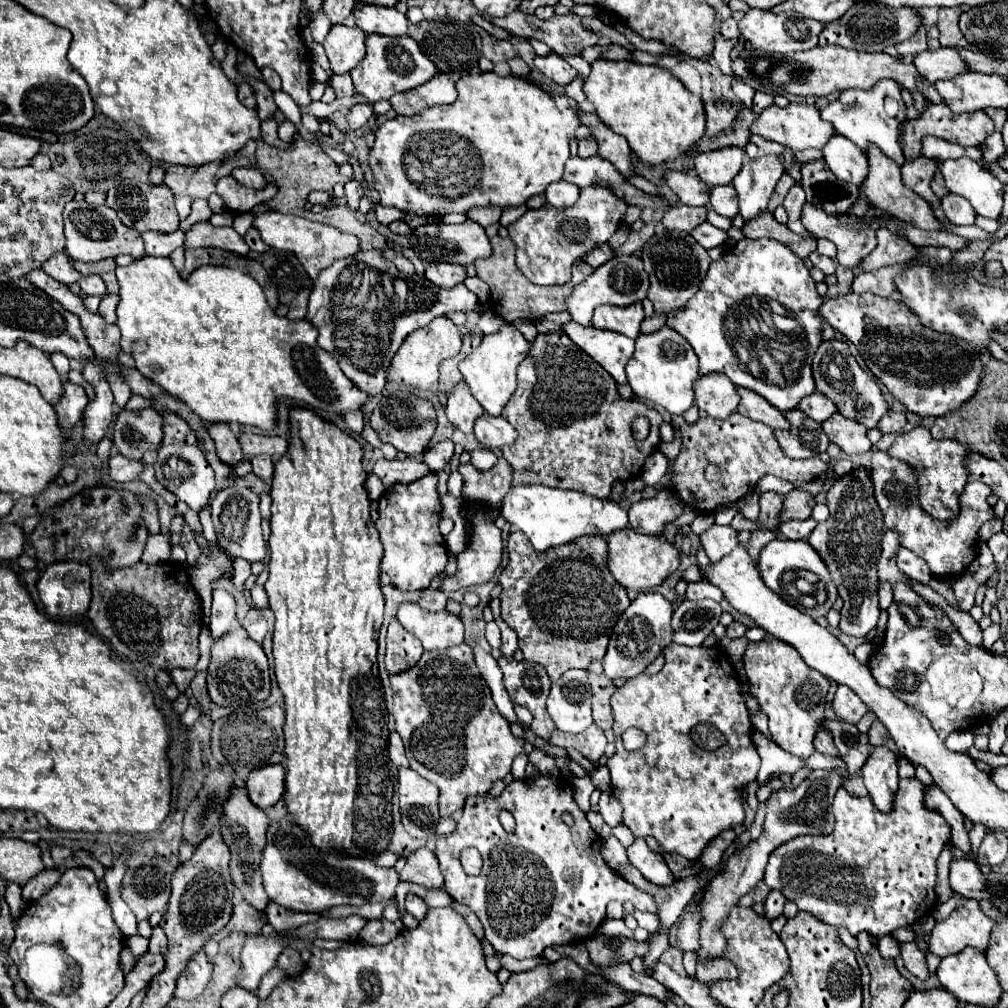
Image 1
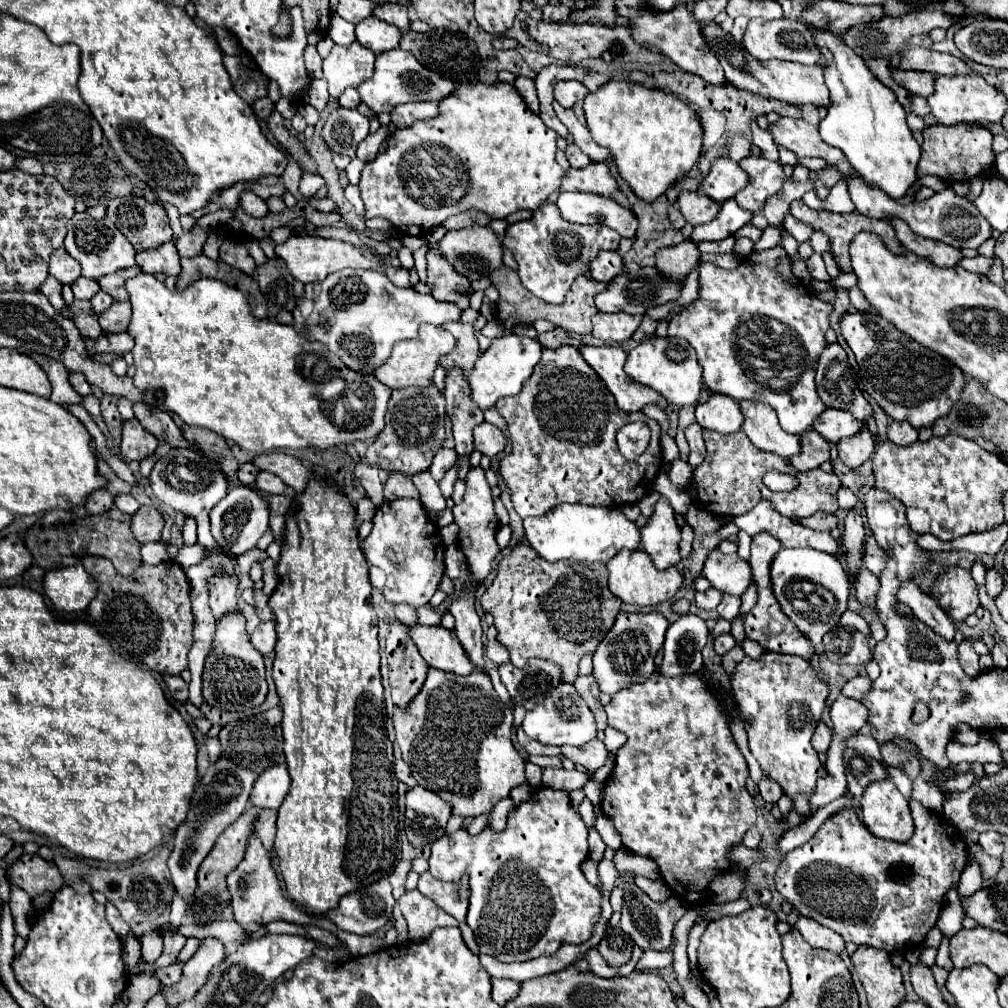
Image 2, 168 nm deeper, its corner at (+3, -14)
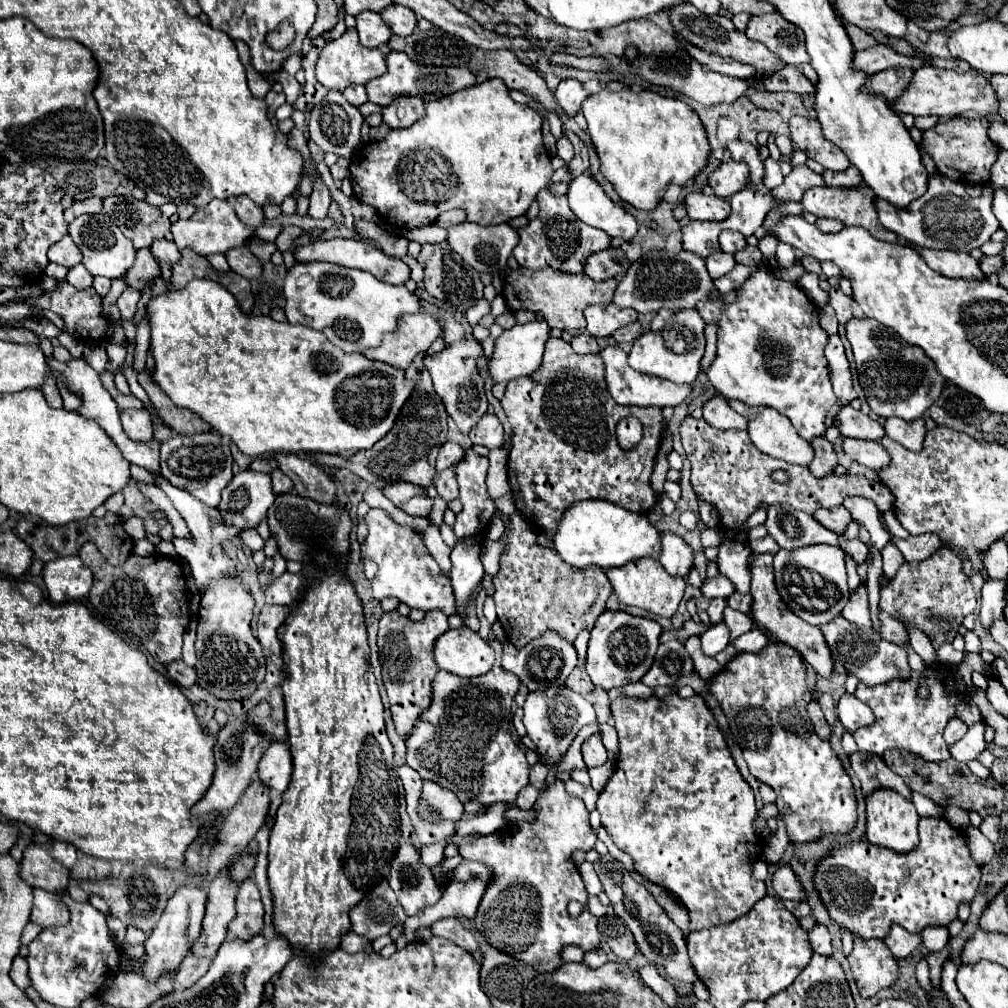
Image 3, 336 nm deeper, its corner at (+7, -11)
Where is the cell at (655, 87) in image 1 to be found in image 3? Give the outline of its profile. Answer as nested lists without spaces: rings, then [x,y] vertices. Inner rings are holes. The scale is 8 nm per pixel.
[[[604,88],[582,104],[582,114],[588,122],[588,134],[600,158],[602,176],[614,186],[614,190],[624,202],[632,204],[638,210],[654,210],[656,204],[664,198],[664,192],[670,184],[684,186],[708,166],[712,148],[706,138],[704,126],[698,114],[682,100],[666,98],[650,90],[610,92]]]

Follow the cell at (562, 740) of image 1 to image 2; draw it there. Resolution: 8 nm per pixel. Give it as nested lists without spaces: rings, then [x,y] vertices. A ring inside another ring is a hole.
[[[592,739],[588,741],[584,747],[562,747],[564,757],[568,757],[574,765],[580,765],[588,771],[596,771],[598,767],[602,767],[606,763],[608,751],[604,747],[604,743],[600,739]]]

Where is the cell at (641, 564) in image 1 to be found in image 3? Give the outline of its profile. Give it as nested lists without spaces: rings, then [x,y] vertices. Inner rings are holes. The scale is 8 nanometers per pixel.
[[[634,560],[632,564],[624,564],[620,568],[610,568],[606,572],[606,576],[622,604],[638,606],[638,608],[644,608],[652,614],[666,616],[666,618],[676,614],[676,608],[684,596],[684,586],[686,586],[684,578],[670,576],[658,560]]]

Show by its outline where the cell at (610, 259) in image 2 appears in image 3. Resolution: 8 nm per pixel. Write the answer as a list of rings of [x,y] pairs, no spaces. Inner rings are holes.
[[[606,248],[602,252],[594,252],[586,264],[584,264],[584,274],[590,276],[594,282],[604,282],[608,278],[624,276],[630,266],[630,260],[622,252],[622,248]]]

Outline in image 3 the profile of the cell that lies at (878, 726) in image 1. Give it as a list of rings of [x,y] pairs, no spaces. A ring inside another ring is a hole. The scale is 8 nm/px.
[[[884,752],[884,762],[888,764],[888,768],[902,776],[904,782],[914,790],[920,792],[924,796],[928,796],[930,800],[934,800],[940,808],[948,808],[948,806],[958,806],[964,810],[974,810],[978,812],[982,818],[986,816],[1000,816],[1004,810],[1004,788],[994,780],[980,780],[978,776],[974,776],[970,772],[970,768],[964,762],[956,762],[954,758],[948,758],[944,762],[926,762],[920,760],[920,756],[912,756],[910,752]]]

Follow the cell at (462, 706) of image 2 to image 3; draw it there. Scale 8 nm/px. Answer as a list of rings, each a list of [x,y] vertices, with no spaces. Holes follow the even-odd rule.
[[[500,664],[478,678],[460,678],[444,670],[436,676],[434,702],[424,716],[416,722],[412,736],[406,740],[406,760],[408,766],[420,772],[424,780],[432,780],[452,790],[464,804],[470,800],[494,804],[494,802],[516,802],[518,792],[528,784],[530,764],[526,762],[524,750],[512,740],[510,720],[512,720],[512,702],[518,692],[520,680],[516,674],[506,672]]]

